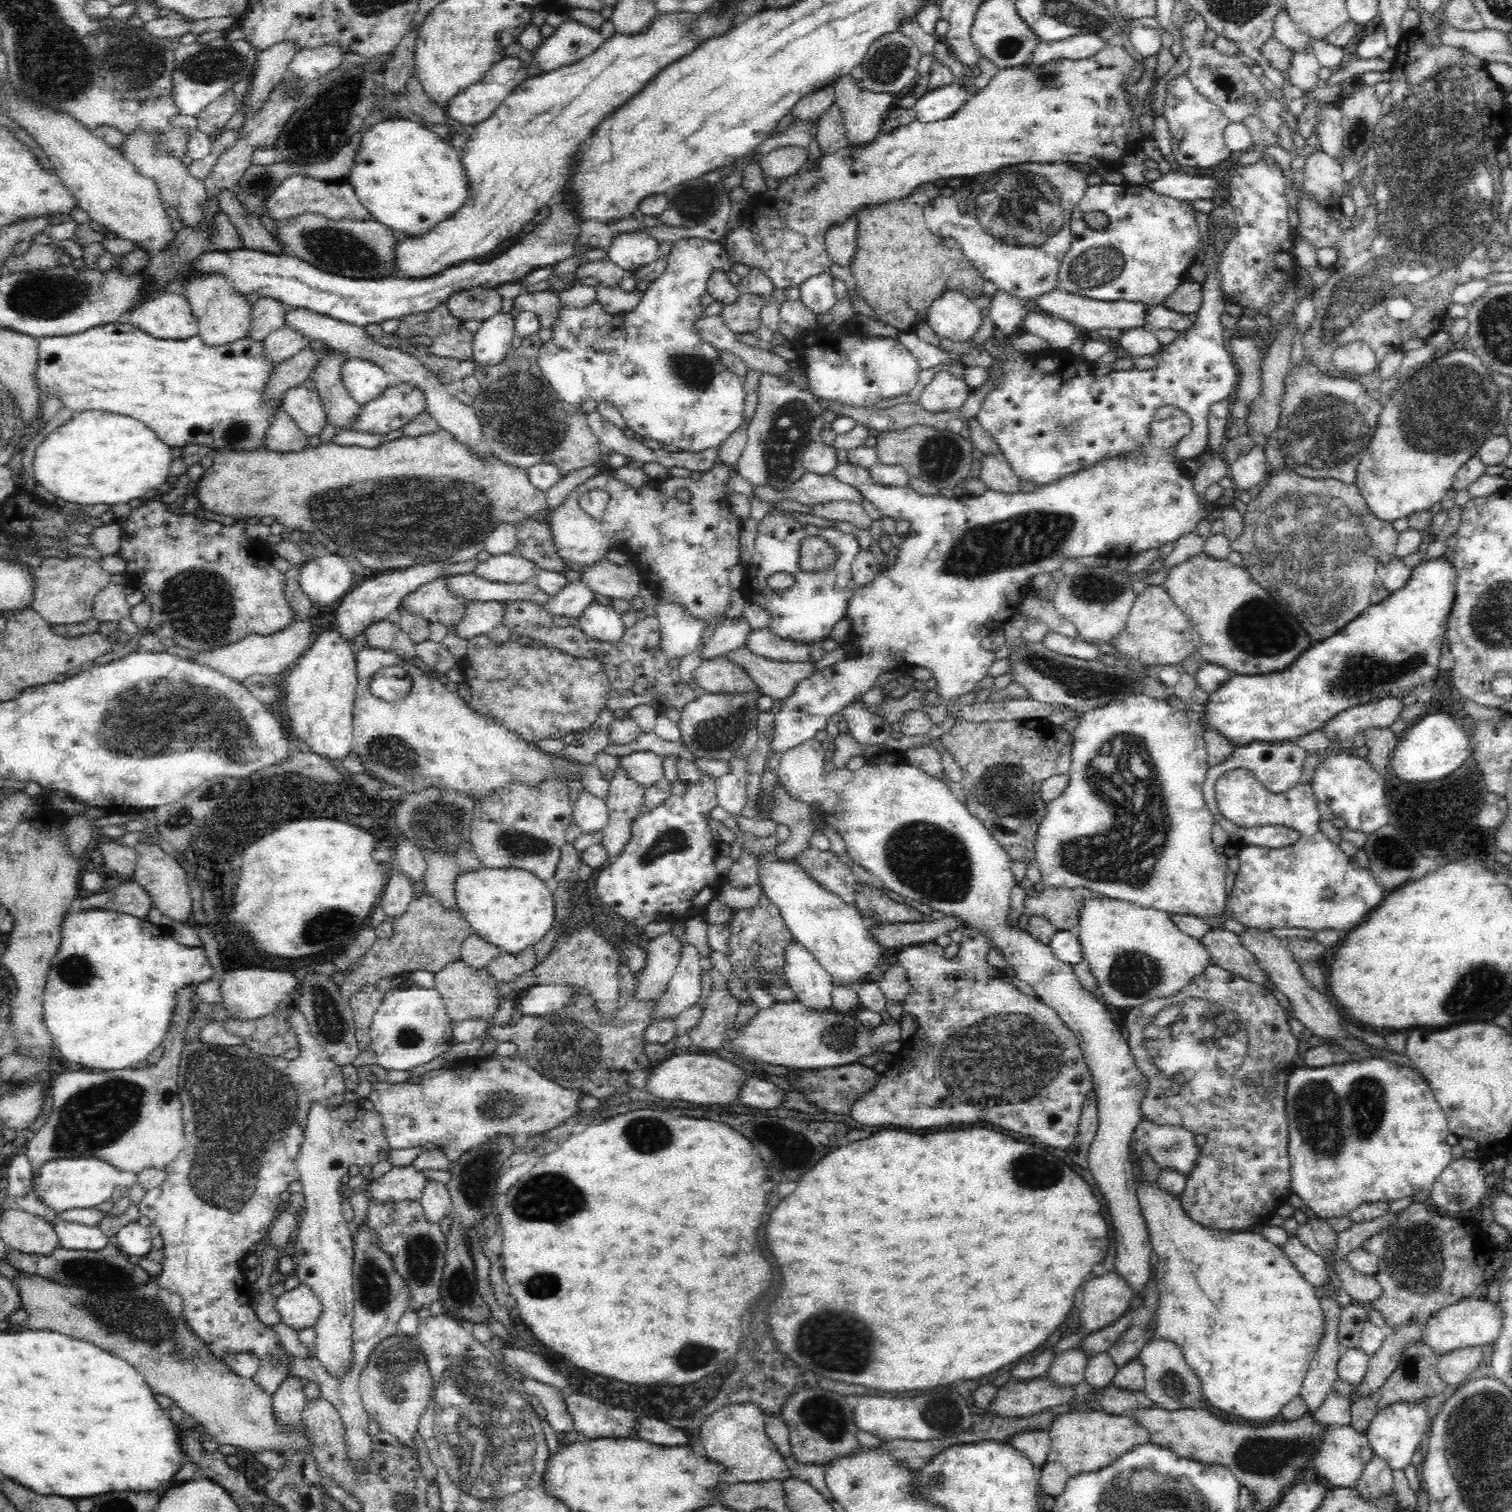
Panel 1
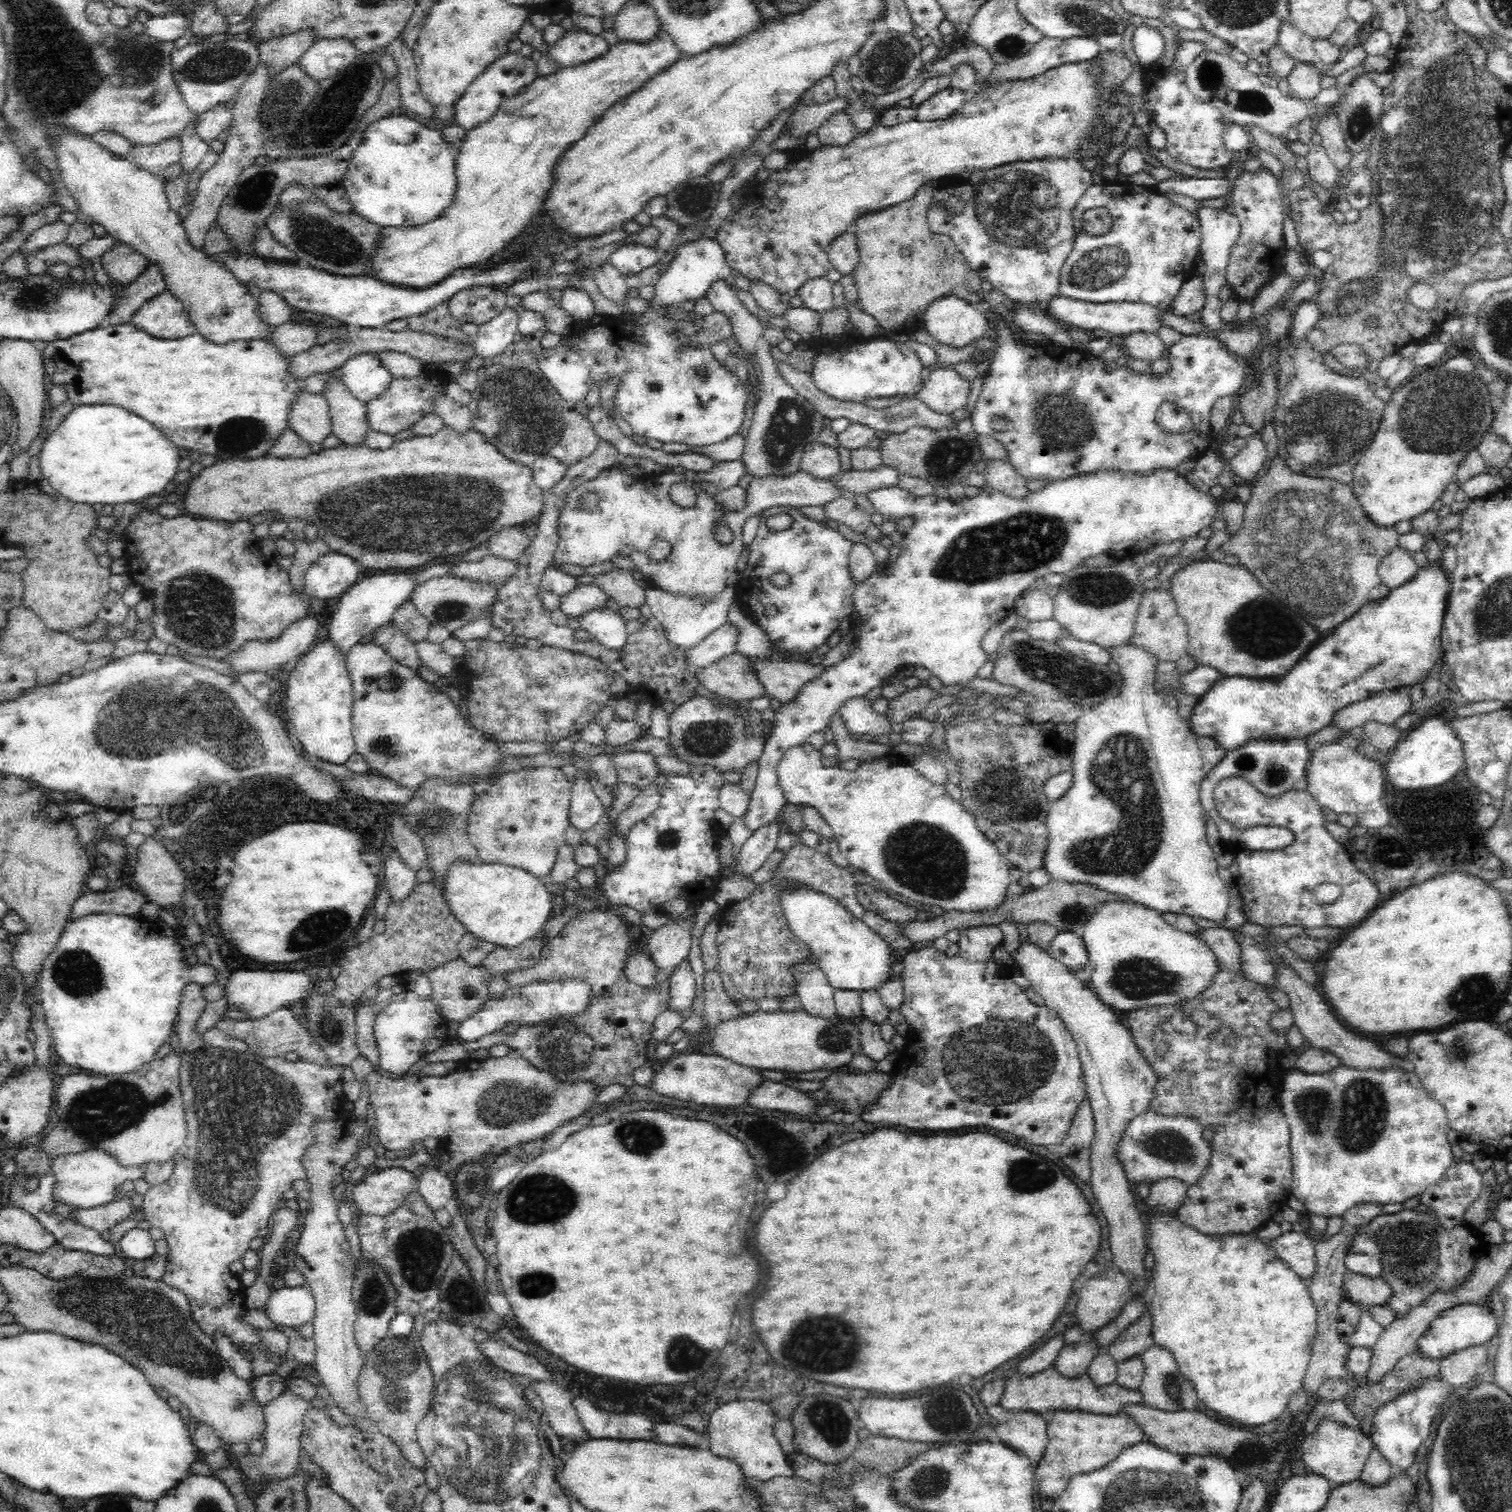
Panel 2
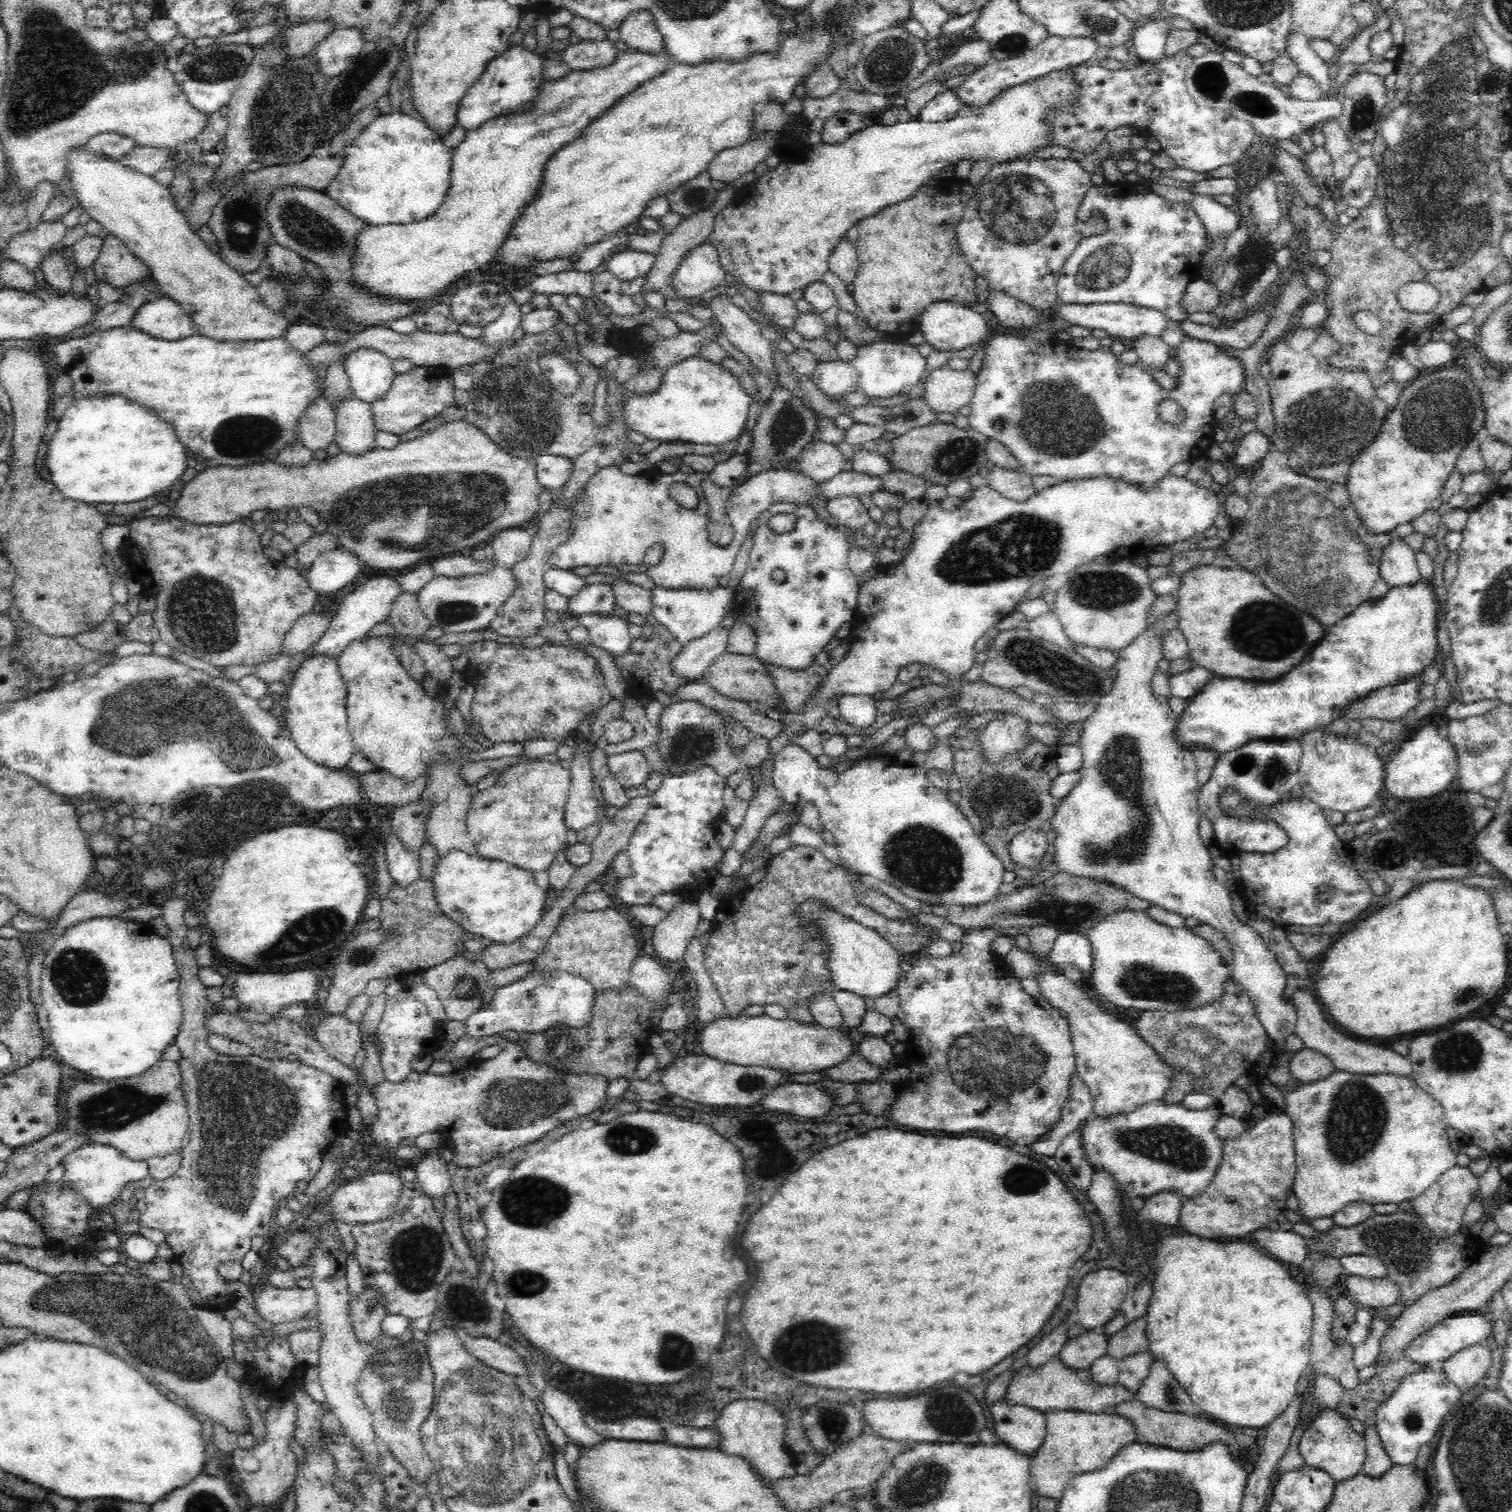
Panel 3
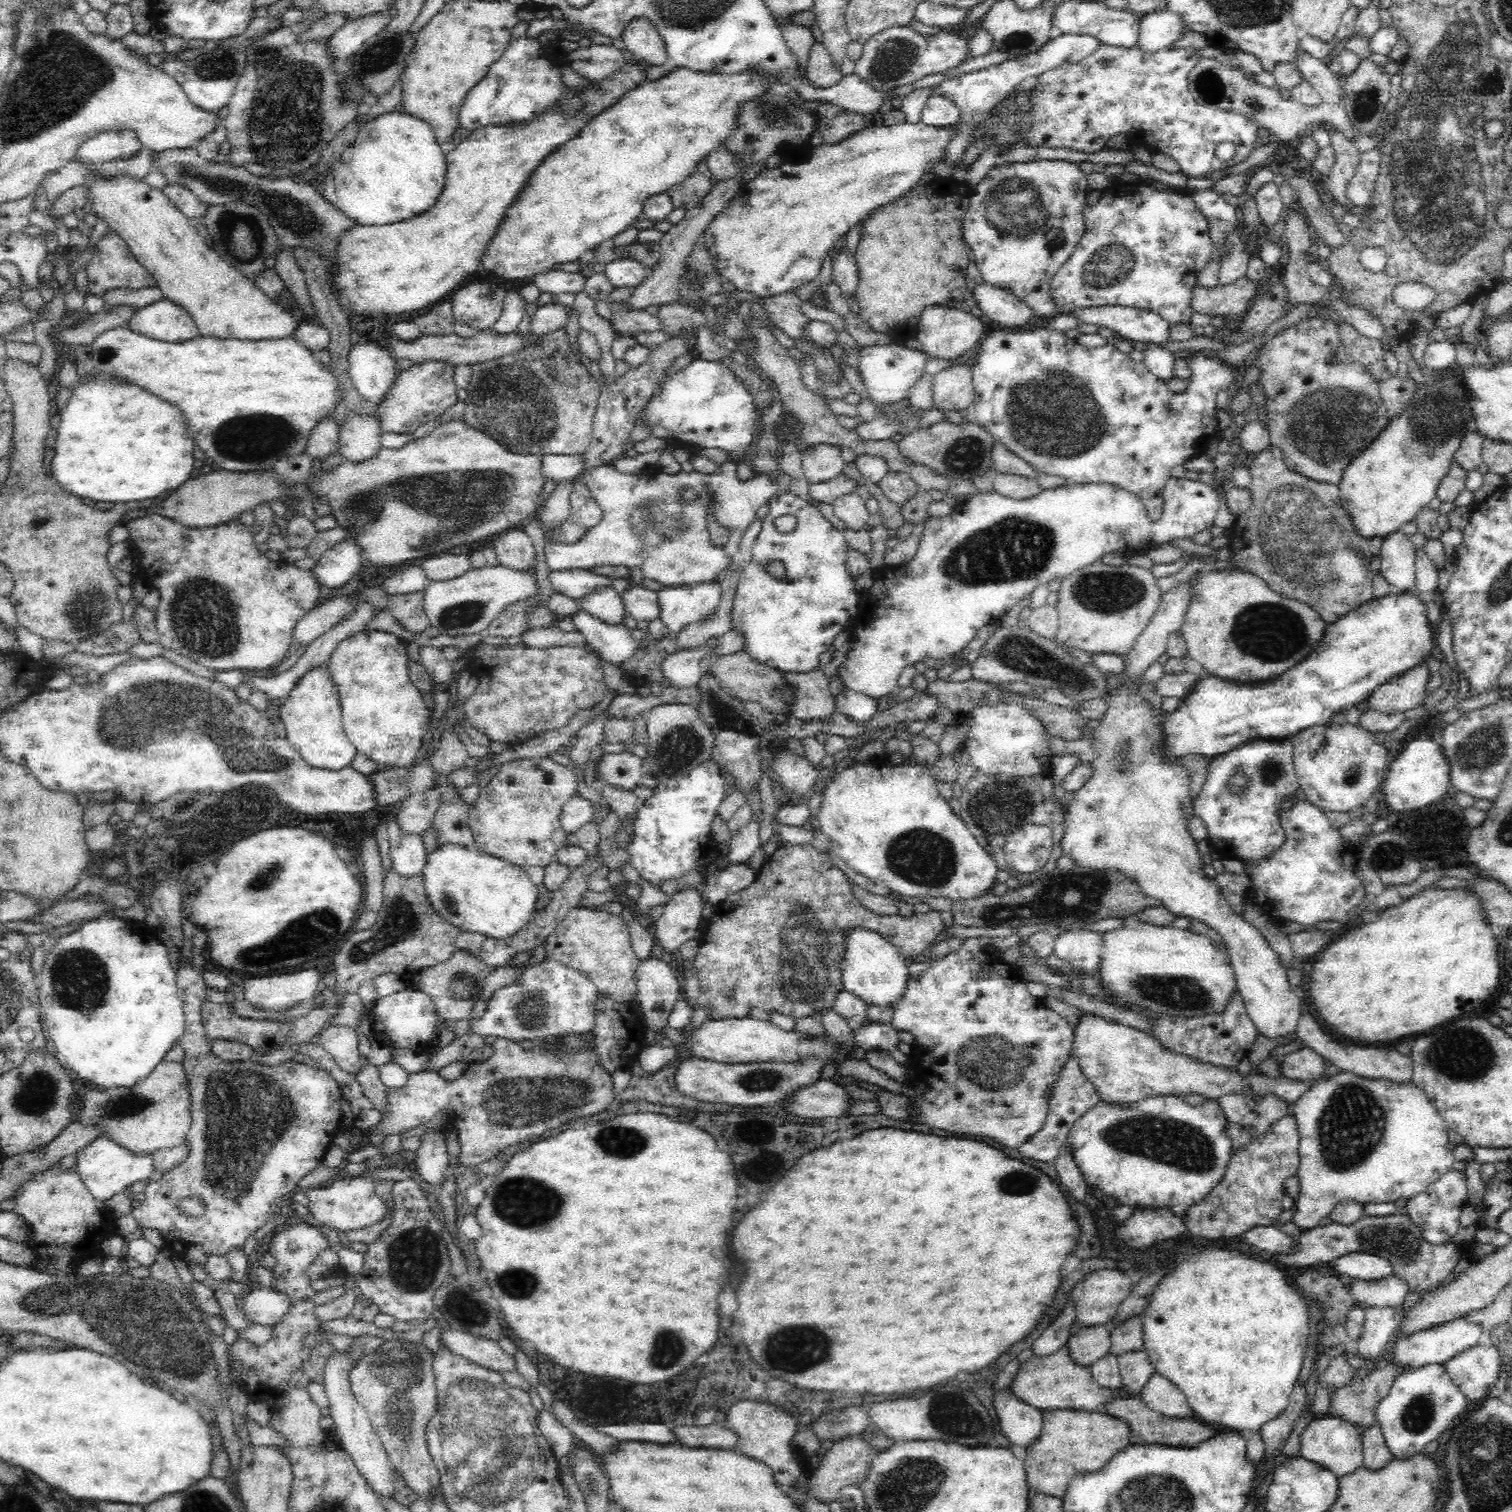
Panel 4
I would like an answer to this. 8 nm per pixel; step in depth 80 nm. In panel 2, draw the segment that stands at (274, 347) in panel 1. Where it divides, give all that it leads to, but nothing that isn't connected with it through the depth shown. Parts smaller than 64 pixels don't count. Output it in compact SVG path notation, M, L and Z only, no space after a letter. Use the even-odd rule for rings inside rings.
M289 321L277 326L266 340L275 344L283 356L291 357L306 352L315 345L316 331L312 327L302 327Z

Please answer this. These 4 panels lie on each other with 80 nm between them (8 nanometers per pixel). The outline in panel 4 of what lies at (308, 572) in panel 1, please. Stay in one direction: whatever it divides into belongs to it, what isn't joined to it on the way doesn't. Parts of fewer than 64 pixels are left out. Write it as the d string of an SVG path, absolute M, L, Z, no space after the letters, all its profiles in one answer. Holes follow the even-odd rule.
M344 539L323 552L310 571L321 589L332 591L343 587L354 574L358 573L362 557L360 547Z

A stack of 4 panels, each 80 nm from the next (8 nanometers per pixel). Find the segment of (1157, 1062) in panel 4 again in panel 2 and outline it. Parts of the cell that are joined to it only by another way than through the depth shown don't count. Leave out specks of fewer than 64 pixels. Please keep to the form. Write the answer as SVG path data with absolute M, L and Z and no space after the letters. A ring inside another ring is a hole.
M1019 940L1019 948L1010 956L1020 975L1044 999L1045 1006L1064 1021L1076 1041L1084 1068L1087 1099L1092 1105L1095 1120L1095 1137L1089 1155L1090 1184L1094 1186L1094 1196L1108 1220L1114 1269L1122 1274L1132 1274L1134 1278L1142 1278L1150 1271L1144 1266L1144 1258L1149 1251L1144 1235L1146 1227L1136 1207L1124 1167L1116 1154L1117 1142L1121 1140L1126 1125L1133 1117L1148 1110L1148 1104L1155 1095L1158 1074L1151 1068L1142 1049L1132 1040L1131 1032L1122 1026L1111 1008L1078 980L1074 972L1052 958L1049 951L1036 947L1028 940Z

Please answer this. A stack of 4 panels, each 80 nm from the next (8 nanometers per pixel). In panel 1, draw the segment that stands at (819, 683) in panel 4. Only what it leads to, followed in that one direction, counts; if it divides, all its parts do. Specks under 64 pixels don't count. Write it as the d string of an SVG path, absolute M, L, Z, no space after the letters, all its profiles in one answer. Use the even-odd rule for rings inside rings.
M743 646L742 648L736 648L732 650L732 652L726 652L726 654L722 654L722 656L718 656L717 658L724 657L724 659L728 659L728 661L738 665L744 669L750 675L750 678L758 685L759 691L762 695L771 696L776 701L783 701L788 698L794 692L794 688L796 688L796 684L800 682L800 680L804 680L804 678L808 678L813 673L813 664L810 662L805 663L795 663L788 661L775 661L770 660L768 658L764 658L763 656L758 656L754 654L749 648Z

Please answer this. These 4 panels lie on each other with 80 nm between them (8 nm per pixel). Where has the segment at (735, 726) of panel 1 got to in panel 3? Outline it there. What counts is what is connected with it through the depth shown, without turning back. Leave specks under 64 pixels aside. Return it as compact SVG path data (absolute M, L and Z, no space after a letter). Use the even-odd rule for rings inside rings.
M696 700L674 701L666 707L660 717L662 734L656 749L658 752L668 752L668 756L662 756L666 761L668 774L682 776L695 768L712 765L720 776L726 778L740 769L759 766L764 758L770 756L769 742L761 737L756 737L744 747L733 748L730 745L732 734L726 723L728 719L726 715Z

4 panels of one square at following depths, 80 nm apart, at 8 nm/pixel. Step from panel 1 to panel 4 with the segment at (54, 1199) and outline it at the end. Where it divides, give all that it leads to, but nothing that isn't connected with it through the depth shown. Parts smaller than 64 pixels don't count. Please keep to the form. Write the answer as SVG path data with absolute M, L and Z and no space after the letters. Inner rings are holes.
M96 1137L88 1146L78 1150L74 1156L73 1168L80 1175L80 1179L87 1185L88 1191L96 1200L108 1200L124 1188L148 1179L153 1172L152 1155L140 1155L128 1151L110 1137Z

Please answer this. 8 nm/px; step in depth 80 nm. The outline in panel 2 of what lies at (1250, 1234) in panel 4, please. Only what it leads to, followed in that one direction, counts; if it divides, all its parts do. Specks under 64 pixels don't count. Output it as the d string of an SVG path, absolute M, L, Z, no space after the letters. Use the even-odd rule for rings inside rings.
M1303 1231L1282 1233L1276 1240L1266 1242L1279 1257L1307 1283L1316 1274L1315 1244Z

